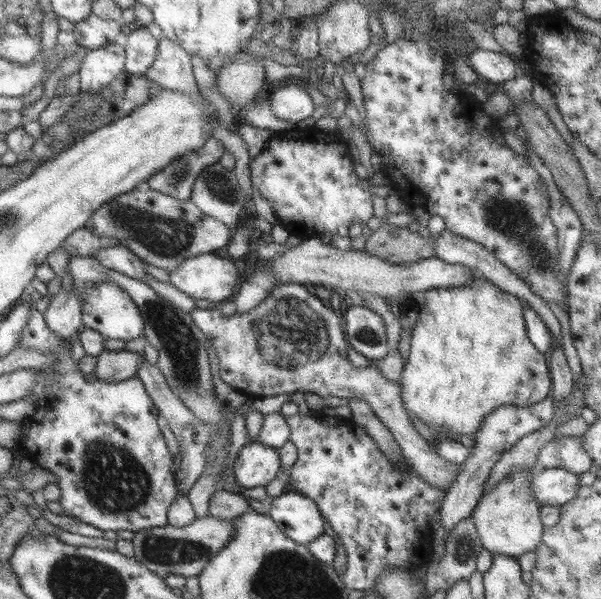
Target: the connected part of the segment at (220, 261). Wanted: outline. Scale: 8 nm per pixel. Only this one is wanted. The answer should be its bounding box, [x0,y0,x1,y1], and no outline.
[167,253,241,303]

